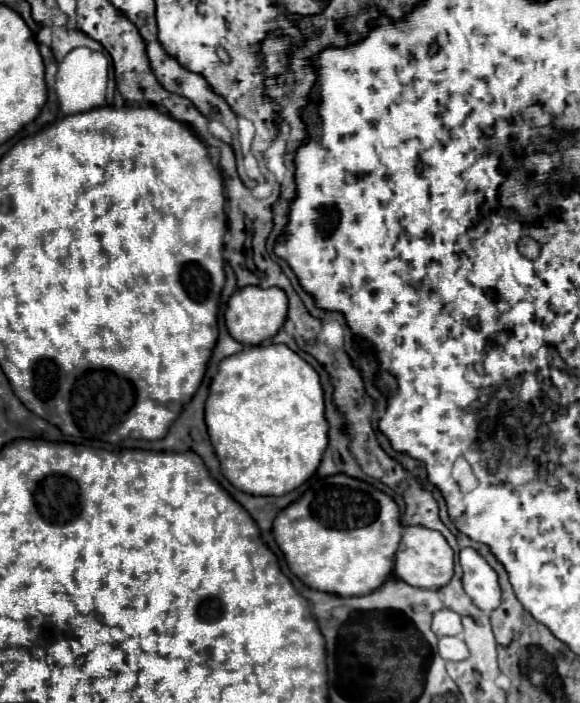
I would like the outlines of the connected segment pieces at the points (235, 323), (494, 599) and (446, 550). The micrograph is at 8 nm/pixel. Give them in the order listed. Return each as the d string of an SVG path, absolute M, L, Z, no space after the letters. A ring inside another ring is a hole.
M240 288L238 292L234 292L230 296L226 312L224 312L224 320L226 320L228 332L234 340L238 340L240 344L246 344L246 346L258 346L276 336L276 332L282 328L282 324L286 320L286 312L288 312L288 302L286 302L286 294L280 292L280 288L268 288L268 290Z
M460 550L460 566L462 566L462 584L464 592L472 598L472 602L480 610L494 610L500 606L500 586L496 572L486 564L486 560L474 550Z
M408 526L404 528L404 536L394 558L394 574L416 588L442 588L454 576L454 552L440 532L424 526Z

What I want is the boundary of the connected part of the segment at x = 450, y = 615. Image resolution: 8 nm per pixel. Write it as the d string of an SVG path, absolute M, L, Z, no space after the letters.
M442 608L434 614L432 618L432 632L442 638L442 636L460 636L462 634L462 624L460 616L448 608Z

